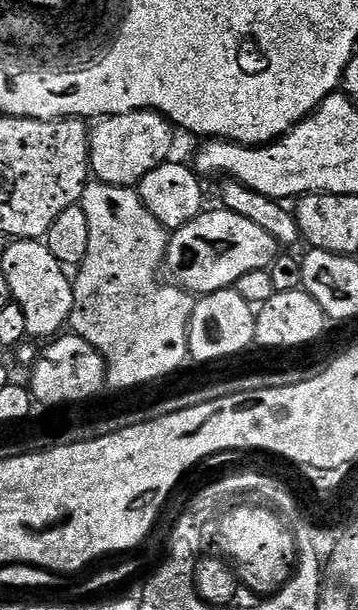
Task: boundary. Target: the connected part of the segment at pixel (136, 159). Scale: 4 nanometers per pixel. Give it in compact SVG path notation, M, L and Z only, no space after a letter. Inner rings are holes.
M155 110L103 118L95 125L89 136L89 166L101 184L131 188L173 156L175 126Z

